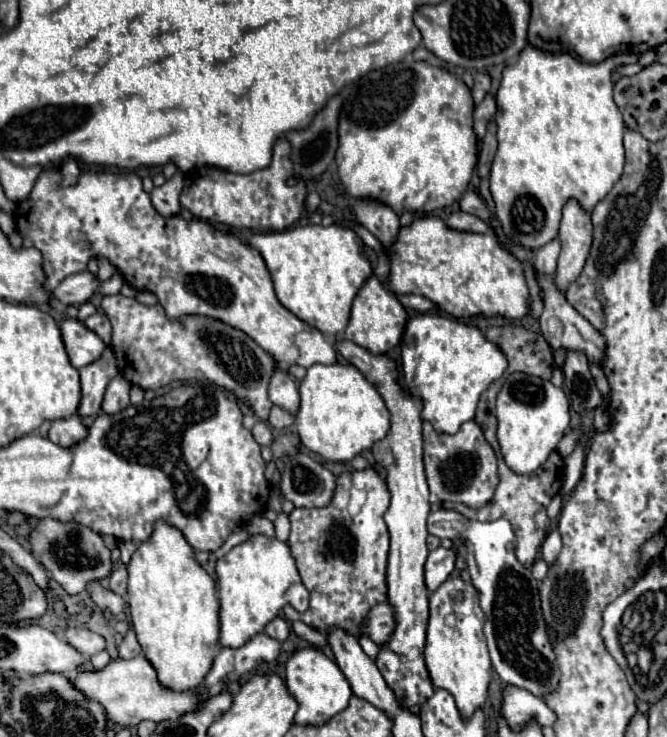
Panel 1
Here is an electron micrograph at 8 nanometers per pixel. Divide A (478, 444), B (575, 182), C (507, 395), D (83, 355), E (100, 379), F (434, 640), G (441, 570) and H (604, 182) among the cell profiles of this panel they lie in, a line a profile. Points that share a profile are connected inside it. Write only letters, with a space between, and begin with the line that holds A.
A
B H
C
D
E
F
G

